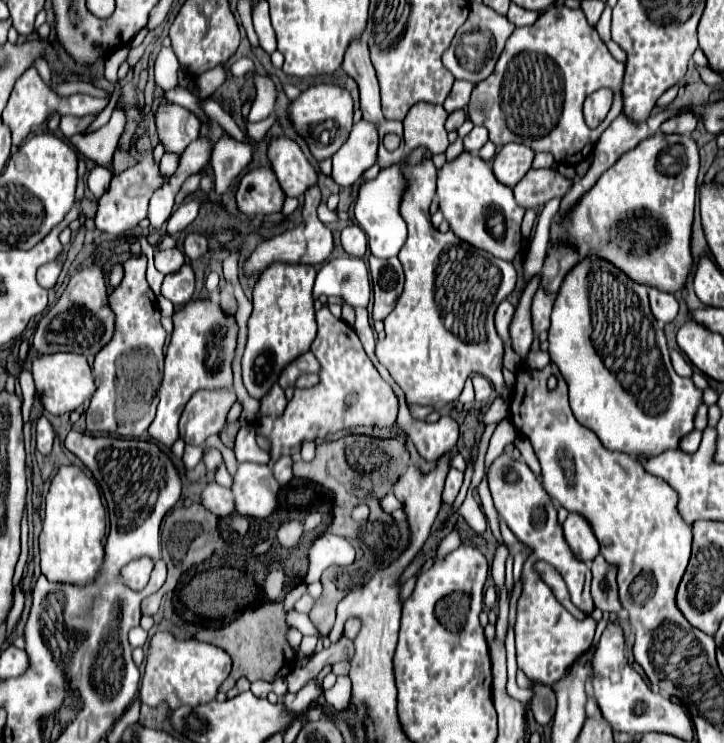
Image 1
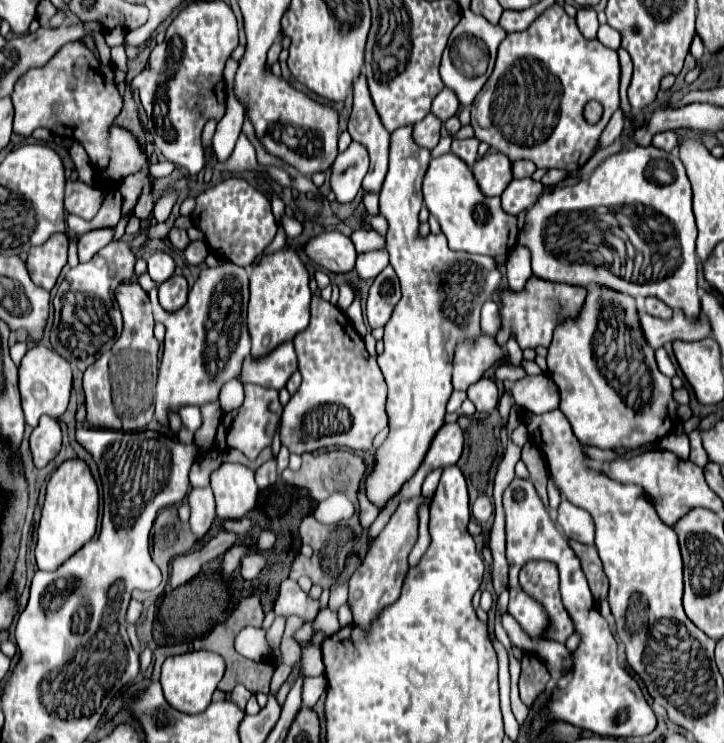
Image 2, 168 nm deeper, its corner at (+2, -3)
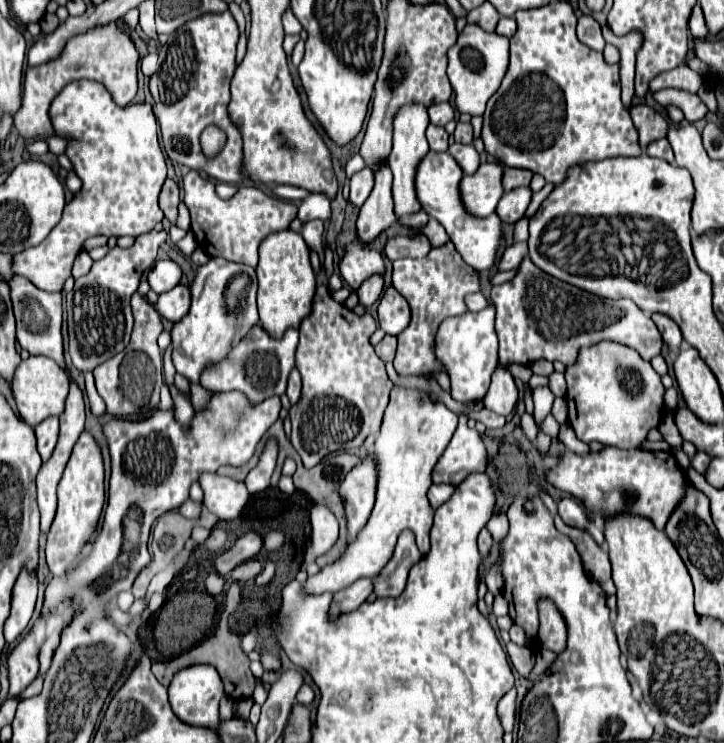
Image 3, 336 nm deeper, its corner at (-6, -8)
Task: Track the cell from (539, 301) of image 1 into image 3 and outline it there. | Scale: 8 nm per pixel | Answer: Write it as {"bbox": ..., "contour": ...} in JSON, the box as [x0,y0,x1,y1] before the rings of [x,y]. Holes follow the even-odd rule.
{"bbox":[483,257,663,415],"contour":[[[529,257],[519,265],[519,273],[513,281],[495,285],[491,301],[497,309],[495,329],[499,335],[499,367],[493,373],[491,387],[483,397],[483,405],[497,415],[509,415],[517,403],[517,387],[509,371],[503,371],[507,363],[533,363],[537,359],[573,363],[577,349],[593,345],[603,339],[621,341],[641,353],[647,361],[661,353],[663,341],[651,315],[641,311],[629,299],[603,299],[587,293],[579,287],[563,283],[541,269],[537,269]]]}

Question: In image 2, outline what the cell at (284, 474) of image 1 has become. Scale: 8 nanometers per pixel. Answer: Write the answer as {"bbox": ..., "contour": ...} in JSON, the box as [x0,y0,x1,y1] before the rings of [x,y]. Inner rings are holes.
{"bbox":[255,460,277,490],"contour":[[[269,460],[265,464],[261,464],[257,470],[255,470],[255,480],[257,480],[257,486],[263,490],[263,488],[269,488],[271,484],[275,484],[277,480],[277,470],[275,470],[275,460]]]}

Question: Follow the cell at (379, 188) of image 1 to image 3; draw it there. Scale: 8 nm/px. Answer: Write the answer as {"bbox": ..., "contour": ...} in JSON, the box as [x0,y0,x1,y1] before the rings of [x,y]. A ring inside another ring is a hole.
{"bbox":[357,275,383,307],"contour":[[[371,275],[367,281],[363,281],[363,285],[357,289],[359,295],[359,303],[369,307],[373,305],[383,293],[383,277],[381,275]]]}

